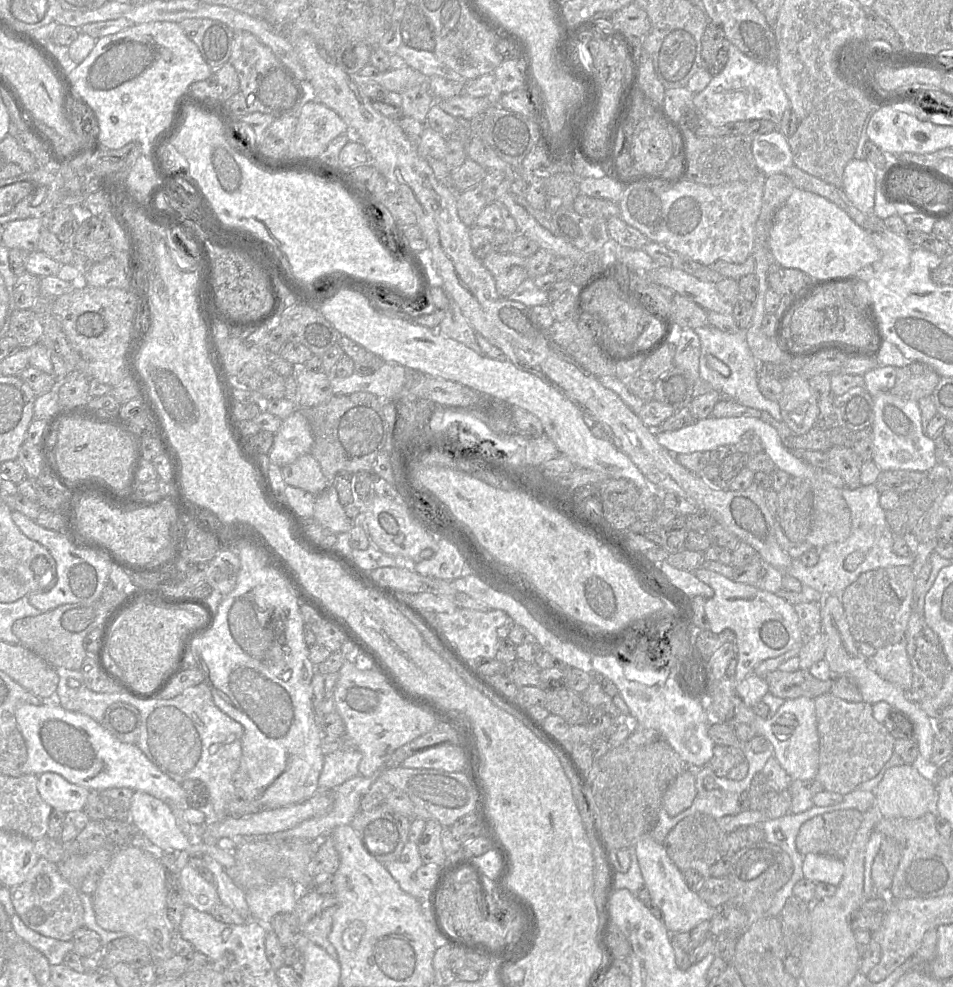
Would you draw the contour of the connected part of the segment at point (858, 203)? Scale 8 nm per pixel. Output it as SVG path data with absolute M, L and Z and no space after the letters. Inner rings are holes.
M853 158L843 173L843 191L856 208L874 215L877 172L865 160Z

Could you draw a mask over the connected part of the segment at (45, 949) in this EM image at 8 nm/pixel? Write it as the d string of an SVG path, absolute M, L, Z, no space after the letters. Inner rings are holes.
M16 913L10 919L14 936L41 952L51 966L62 964L65 955L73 951L74 944L72 940L61 941L43 936L28 928Z

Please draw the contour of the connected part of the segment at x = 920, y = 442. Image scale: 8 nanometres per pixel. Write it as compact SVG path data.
M890 392L872 397L874 402L872 461L881 471L928 473L937 464L936 448L933 439L923 433L918 402L901 399Z

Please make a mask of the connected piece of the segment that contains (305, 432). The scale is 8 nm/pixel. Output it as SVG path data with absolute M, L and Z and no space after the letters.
M297 408L282 420L274 434L274 442L268 453L269 463L283 467L298 457L310 453L313 435L304 411Z

